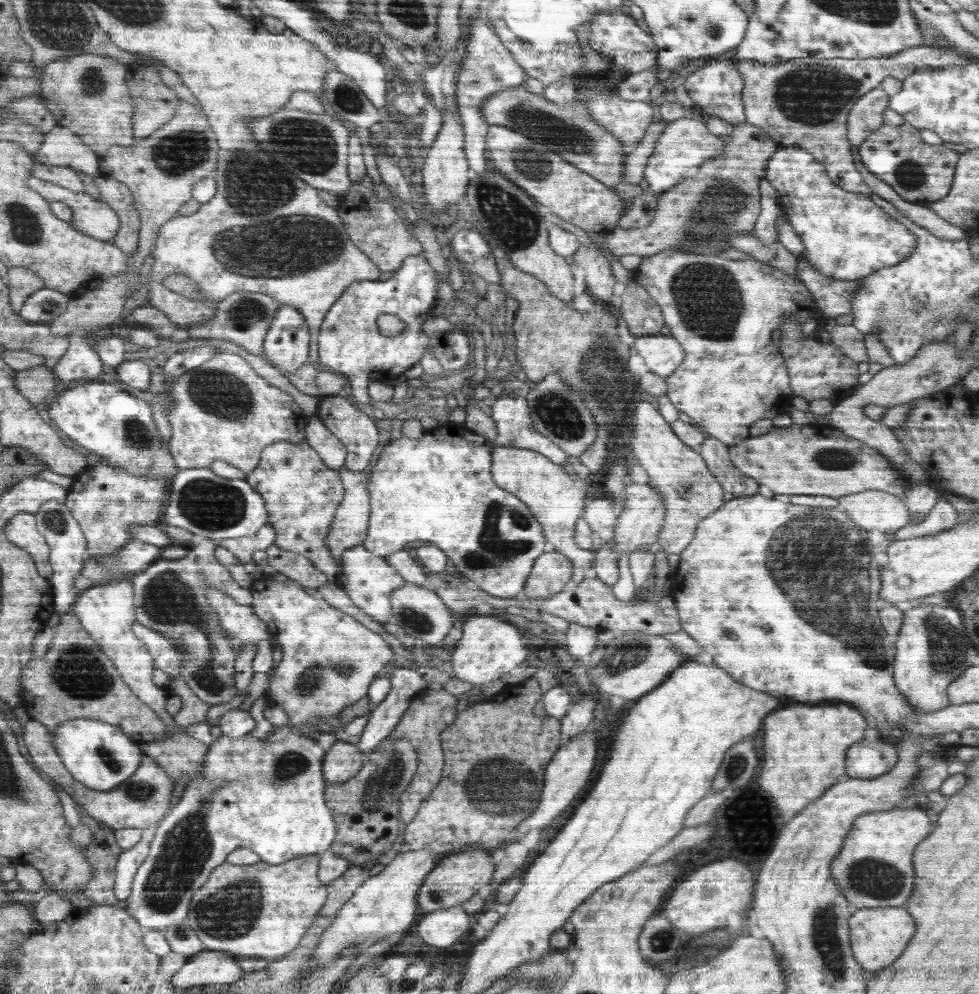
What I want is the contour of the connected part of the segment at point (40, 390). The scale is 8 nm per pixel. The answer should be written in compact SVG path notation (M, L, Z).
M38 365L26 370L15 371L14 386L18 394L37 405L51 400L58 392L61 382L55 378L51 368Z

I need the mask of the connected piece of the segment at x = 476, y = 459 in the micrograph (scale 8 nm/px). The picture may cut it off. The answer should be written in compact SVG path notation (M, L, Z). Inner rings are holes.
M523 396L498 397L498 400L491 406L489 414L494 419L498 431L498 436L494 440L484 439L480 435L476 435L468 430L464 425L444 423L434 427L432 430L426 431L422 438L413 439L403 436L398 440L390 440L390 443L384 446L376 466L374 466L368 476L368 495L370 495L371 512L369 515L368 534L361 546L384 559L385 556L389 554L397 554L399 550L402 550L406 546L406 543L414 541L430 542L438 546L438 548L441 548L444 554L455 564L457 572L460 572L460 574L468 578L468 580L472 580L472 584L476 582L476 586L480 587L484 592L488 592L488 594L492 594L492 596L508 598L508 596L516 596L516 594L521 594L524 591L525 584L528 582L530 574L532 574L536 560L549 549L549 546L546 542L545 530L542 529L542 525L537 521L536 517L530 513L529 506L518 497L513 496L512 493L506 492L505 489L494 484L492 478L494 452L491 446L497 444L498 446L508 446L512 448L527 448L528 450L533 450L534 452L539 452L549 457L554 464L560 464L562 467L566 468L571 467L571 465L568 463L568 454L533 427L532 421L530 420L529 406L526 404L526 400L524 400Z

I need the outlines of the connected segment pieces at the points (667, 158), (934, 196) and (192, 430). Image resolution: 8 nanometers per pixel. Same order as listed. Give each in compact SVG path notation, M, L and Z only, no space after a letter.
M691 115L670 122L664 128L660 138L654 144L652 158L646 163L646 180L649 192L660 196L672 186L675 186L688 172L690 167L698 167L707 160L715 158L724 150L724 141L720 137L710 134L706 124L700 120L693 120Z
M890 108L882 115L882 127L872 131L859 148L864 166L889 184L904 200L924 205L942 200L951 189L959 153L942 145L924 142L919 131Z
M217 352L208 362L189 370L181 377L173 378L169 386L173 403L167 410L172 439L171 455L178 470L209 468L215 460L229 461L246 474L252 473L261 463L261 452L272 443L288 441L297 443L308 439L310 417L294 401L294 398L272 387L250 366L250 363L234 353Z

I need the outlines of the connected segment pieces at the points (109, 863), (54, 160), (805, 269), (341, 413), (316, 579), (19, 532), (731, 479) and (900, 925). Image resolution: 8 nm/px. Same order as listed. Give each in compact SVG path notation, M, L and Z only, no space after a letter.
M79 804L76 805L81 824L88 825L94 831L94 839L83 847L83 853L95 872L82 894L92 900L94 905L118 904L127 908L125 901L116 897L117 860L123 850L115 839L115 831L100 824L92 816L85 814Z
M59 125L46 134L44 142L32 155L42 164L73 168L93 179L102 175L98 170L97 155L77 135Z
M798 256L796 274L806 288L812 293L817 305L821 308L823 318L836 318L851 323L851 298L863 285L860 279L843 281L826 278L816 272L812 265L807 263L804 256Z
M340 394L322 396L316 416L346 447L344 468L350 469L350 472L362 472L370 464L372 454L378 446L378 430L374 426L374 420L364 412L360 412L358 408L354 408L346 398L340 398Z
M274 544L264 552L267 554L265 560L268 561L269 568L274 568L276 572L298 581L303 586L317 589L328 582L327 576L320 572L313 562L297 552L282 550Z
M18 512L6 523L4 538L18 548L30 553L36 561L38 572L43 577L52 576L53 570L49 563L49 547L45 539L38 533L34 514Z
M708 436L695 450L704 457L707 468L724 492L732 493L734 497L753 496L758 493L758 482L745 476L728 458L728 445Z
M904 906L892 908L862 908L851 914L849 939L855 962L863 968L866 975L873 975L894 963L902 955L904 948L916 932L914 918L904 910Z

